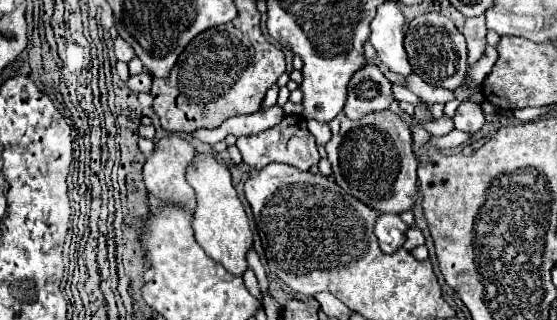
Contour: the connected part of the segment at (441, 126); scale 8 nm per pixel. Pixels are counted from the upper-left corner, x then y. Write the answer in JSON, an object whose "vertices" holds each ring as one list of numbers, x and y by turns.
{"vertices":[[442,116,442,118,438,118,436,122,434,122,434,126,424,126,432,136,444,136,444,134,448,134,448,132,452,132,454,130,454,124,452,124,452,118,448,118,448,116]]}

